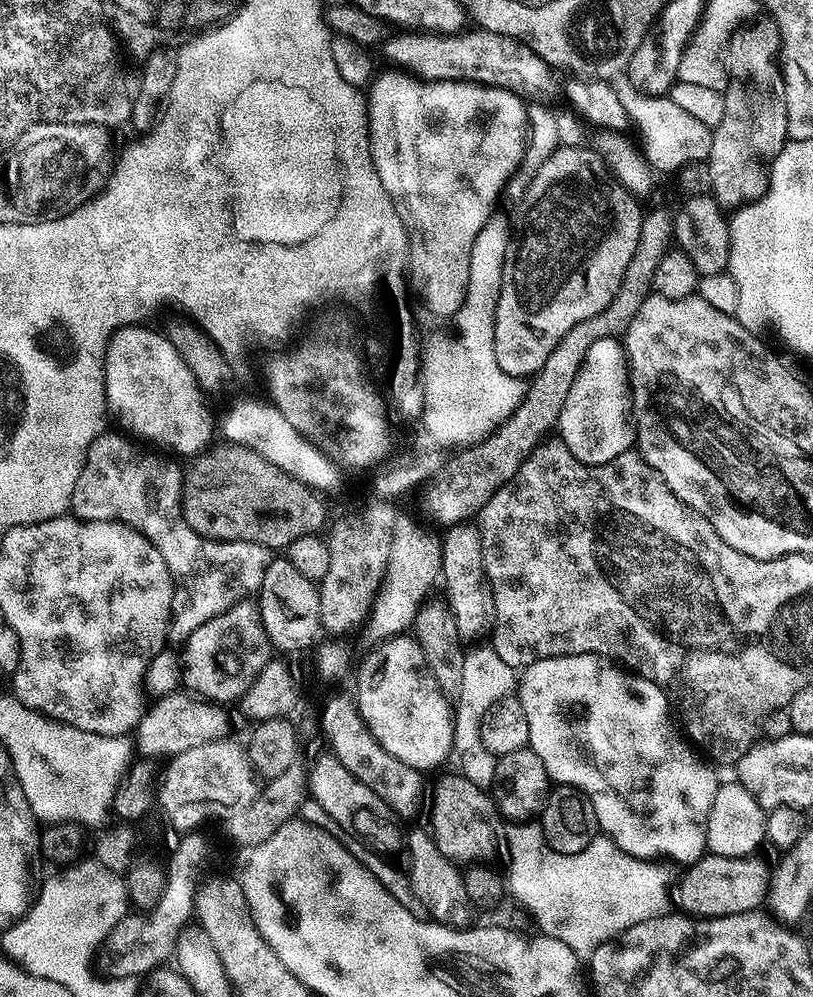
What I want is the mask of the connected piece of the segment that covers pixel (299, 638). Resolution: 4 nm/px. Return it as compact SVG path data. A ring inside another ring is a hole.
M273 558L266 566L266 578L262 578L258 593L258 607L268 641L277 653L298 652L313 643L312 648L321 639L322 606L319 587L299 570L294 570L287 558Z

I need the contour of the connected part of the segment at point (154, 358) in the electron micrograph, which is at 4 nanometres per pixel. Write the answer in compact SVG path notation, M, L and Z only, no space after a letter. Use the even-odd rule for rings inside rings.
M144 327L122 328L109 341L108 353L104 356L109 413L116 415L125 433L141 436L136 438L157 444L152 445L157 449L169 448L177 452L172 453L177 457L199 457L213 443L212 412L208 409L206 393L198 386L194 374L190 374L190 366L186 366L171 339Z

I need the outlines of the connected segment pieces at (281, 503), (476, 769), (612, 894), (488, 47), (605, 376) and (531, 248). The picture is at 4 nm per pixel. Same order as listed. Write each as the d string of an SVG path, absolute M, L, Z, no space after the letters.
M231 443L225 447L213 447L193 463L197 464L192 468L192 477L188 480L188 490L185 489L182 507L184 519L195 532L200 536L208 536L212 540L254 542L269 550L277 550L276 548L286 550L290 542L298 538L314 536L325 531L329 523L328 512L320 501L323 499L315 491L296 478L292 478L290 474L283 473L282 470L271 465L254 450Z
M490 644L469 647L462 664L462 689L454 702L452 739L453 753L460 764L459 773L479 789L489 791L496 780L497 757L482 742L482 720L499 699L511 695L518 686L517 671L499 658Z
M512 822L504 829L504 840L506 841L506 852L508 848L508 872L506 871L506 892L509 897L513 896L526 911L532 915L532 920L537 924L539 931L550 938L558 938L558 942L566 942L566 946L570 946L570 950L574 950L574 954L581 958L591 958L594 950L598 950L598 946L602 946L608 940L613 940L621 932L626 931L630 926L634 926L638 922L646 922L651 916L665 915L665 904L669 903L669 886L668 876L664 873L663 863L653 862L650 860L639 860L636 856L631 856L623 852L619 846L607 836L600 834L593 840L590 846L586 846L586 850L582 850L578 854L562 854L556 852L546 842L544 831L540 829L539 823L536 822Z
M468 30L461 34L419 34L408 32L396 34L388 41L383 41L384 56L389 60L389 65L403 70L421 80L458 80L461 82L475 82L489 88L505 88L507 92L513 92L521 98L544 98L548 91L556 84L557 73L544 61L530 46L517 40L509 40L502 34L475 30Z
M603 339L586 350L578 378L574 378L570 394L566 394L566 406L562 406L558 425L559 439L563 440L574 458L587 464L605 464L633 447L634 428L630 423L628 383L627 357L619 339Z
M560 146L555 152L546 158L546 162L536 164L536 177L528 184L528 189L524 192L524 197L520 200L520 205L516 208L516 213L510 216L510 235L508 238L508 249L504 255L504 265L502 266L502 282L500 283L500 297L496 306L496 317L494 318L494 358L498 358L498 366L507 374L517 378L531 378L550 358L550 350L562 342L562 334L566 330L574 330L578 322L586 322L594 318L618 294L618 286L622 286L622 274L626 274L626 265L630 262L630 257L634 254L634 246L638 246L638 234L640 233L640 222L642 219L642 208L639 208L637 197L633 196L627 188L623 188L619 180L608 171L608 166L604 162L604 157L599 151L596 152L589 146L578 148L565 148Z

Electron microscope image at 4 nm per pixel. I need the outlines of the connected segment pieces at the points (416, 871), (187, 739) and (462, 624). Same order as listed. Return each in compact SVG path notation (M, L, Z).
M424 829L414 830L409 836L407 833L404 842L406 850L406 881L415 898L420 900L422 908L430 913L431 917L437 918L441 924L453 927L463 927L474 910L469 902L469 895L465 890L463 871L440 850L432 840L431 835Z
M177 690L172 695L157 699L152 705L154 705L153 708L150 709L149 707L143 713L139 724L134 729L134 748L137 753L140 751L144 755L141 757L164 756L163 758L171 758L182 754L186 750L194 750L194 746L202 746L211 740L222 740L229 735L228 718L223 710L220 709L223 707L219 703L201 700Z
M472 522L453 524L443 533L441 542L442 584L448 591L447 611L454 626L458 626L460 637L468 639L480 636L493 627L496 611L492 601L492 590L484 578L482 562L482 538L479 527Z

